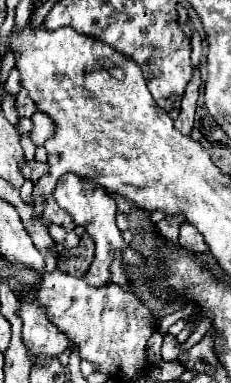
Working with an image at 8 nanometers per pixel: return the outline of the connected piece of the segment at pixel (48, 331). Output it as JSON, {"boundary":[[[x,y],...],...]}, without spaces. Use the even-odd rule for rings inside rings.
{"boundary":[[[36,290],[22,291],[22,295],[18,295],[18,303],[20,303],[18,315],[24,323],[22,337],[30,357],[34,359],[34,367],[42,367],[40,355],[48,355],[54,359],[68,349],[70,341],[48,319],[46,307],[42,307],[42,303],[36,297],[38,297]]]}

